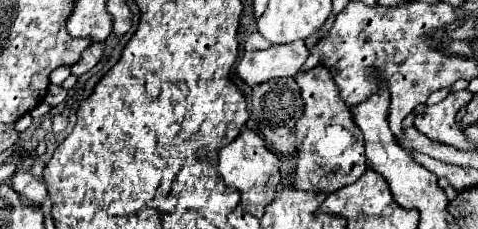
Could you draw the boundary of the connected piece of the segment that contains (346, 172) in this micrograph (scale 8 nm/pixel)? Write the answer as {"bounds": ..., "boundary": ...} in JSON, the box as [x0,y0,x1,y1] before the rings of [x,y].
{"bounds":[293,66,367,194],"boundary":[[[315,66],[309,72],[299,72],[295,80],[305,100],[305,114],[297,122],[297,170],[293,184],[303,192],[331,194],[353,184],[367,170],[363,134],[337,96],[337,86],[333,84],[333,76],[329,76],[327,68]]]}

